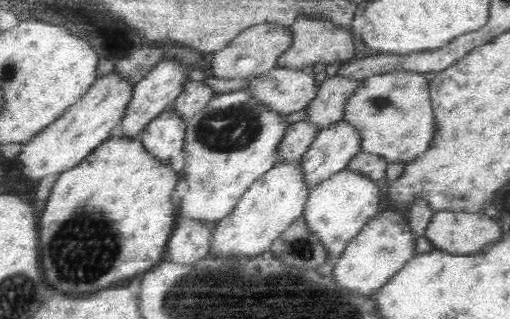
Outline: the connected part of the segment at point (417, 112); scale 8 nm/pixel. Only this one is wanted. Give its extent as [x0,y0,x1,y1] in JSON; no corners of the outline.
[344,72,436,163]

